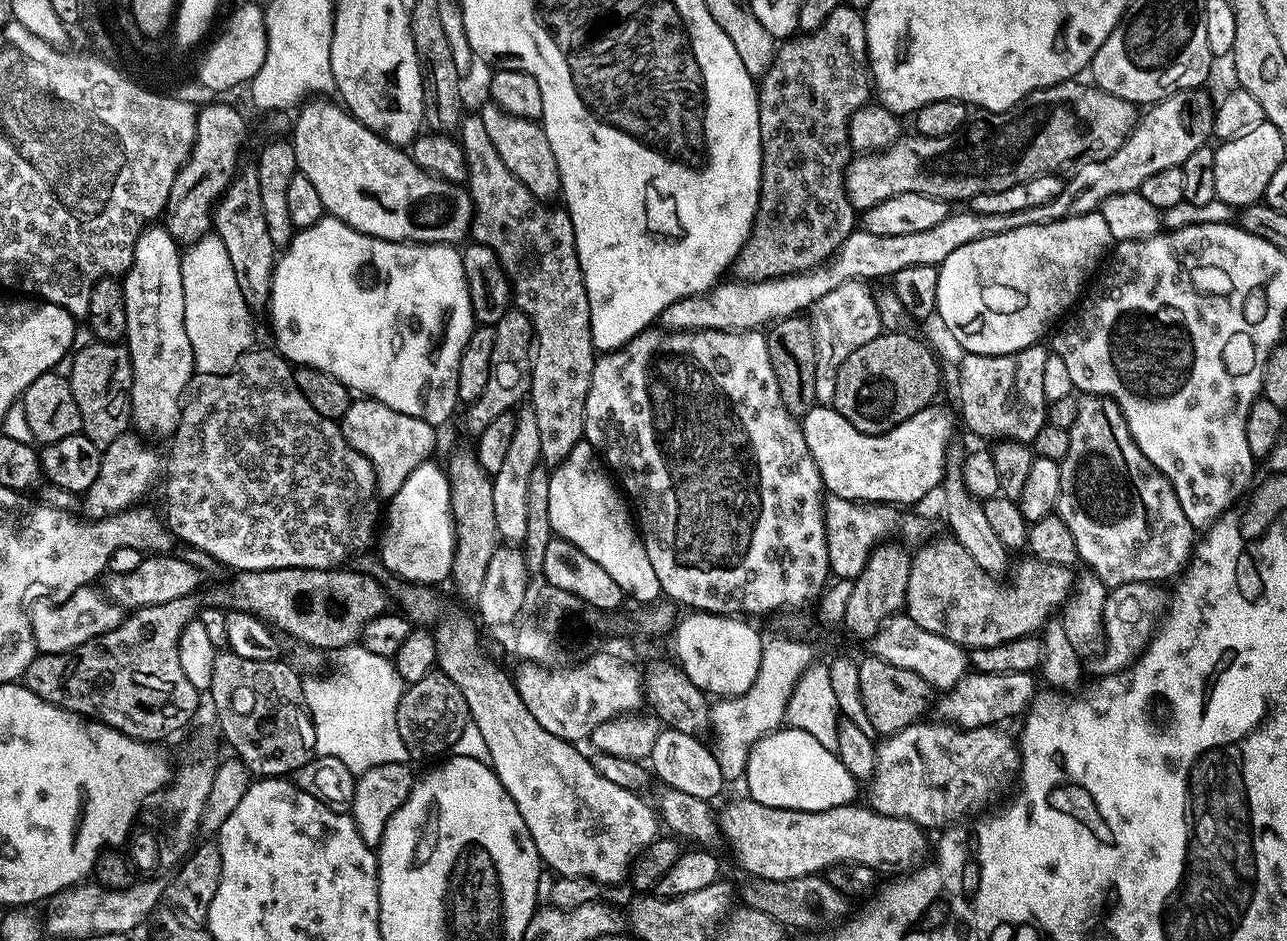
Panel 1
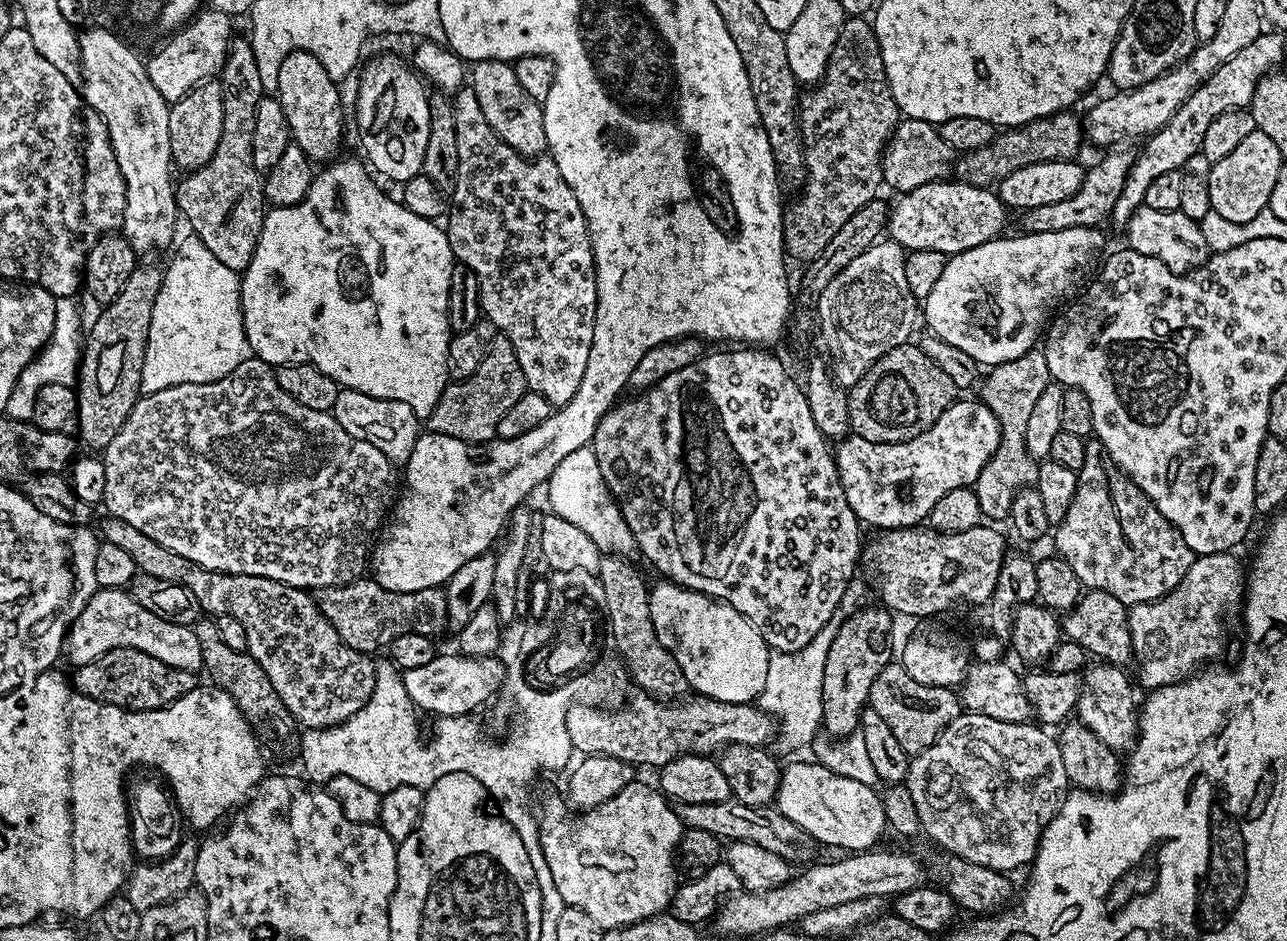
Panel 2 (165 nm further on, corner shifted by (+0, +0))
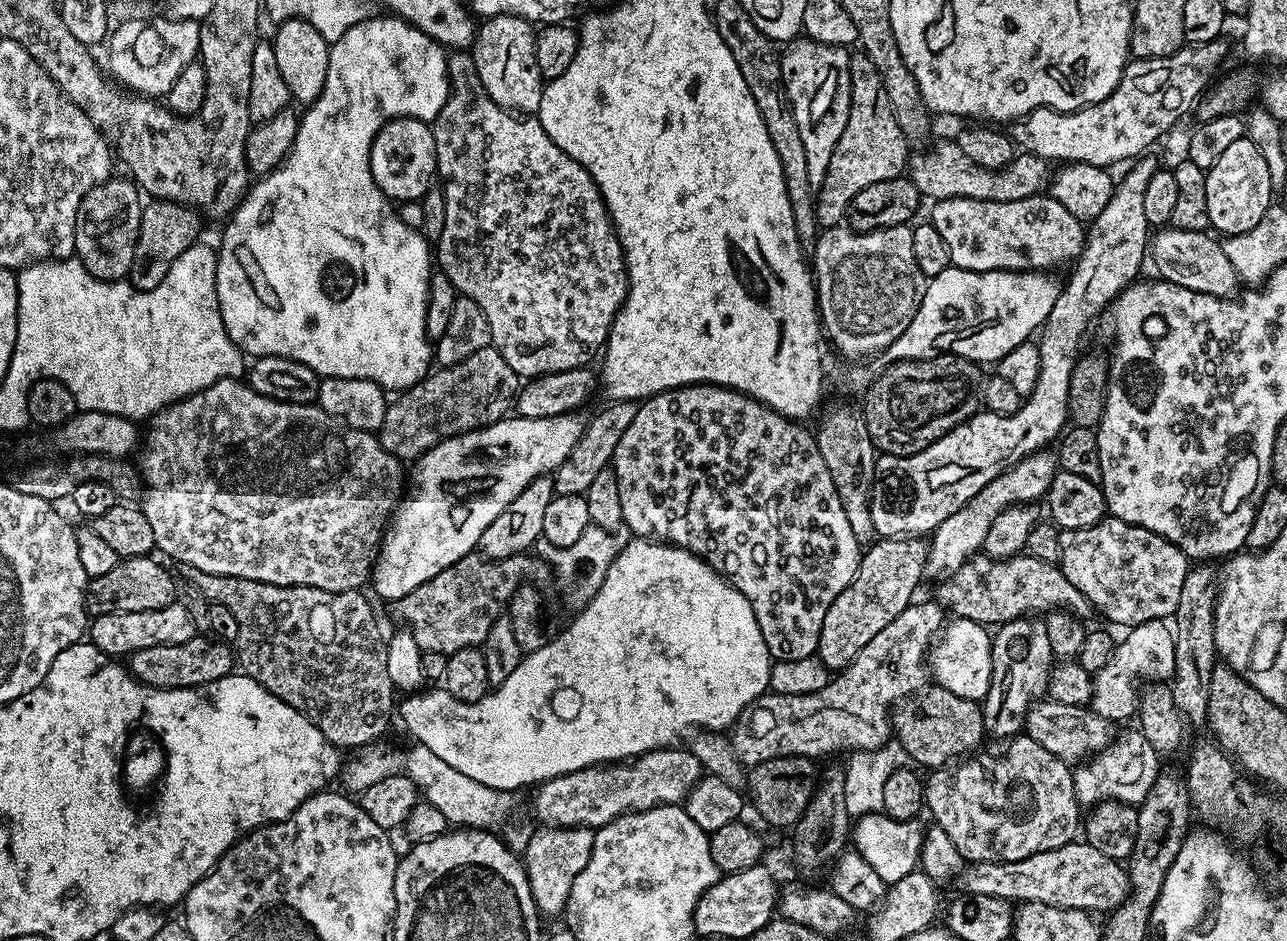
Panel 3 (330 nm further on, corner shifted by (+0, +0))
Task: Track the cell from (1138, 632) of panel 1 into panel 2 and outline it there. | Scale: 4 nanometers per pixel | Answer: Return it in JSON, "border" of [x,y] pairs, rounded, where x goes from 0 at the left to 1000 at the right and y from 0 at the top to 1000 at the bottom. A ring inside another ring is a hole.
{"border":[[[947,587],[939,591],[929,591],[925,606],[903,635],[894,638],[890,642],[881,642],[876,646],[876,664],[878,665],[878,682],[881,698],[881,710],[886,713],[885,730],[889,733],[902,731],[922,723],[930,712],[941,707],[951,693],[951,658],[954,650],[964,645],[968,628],[968,604],[957,587]]]}

